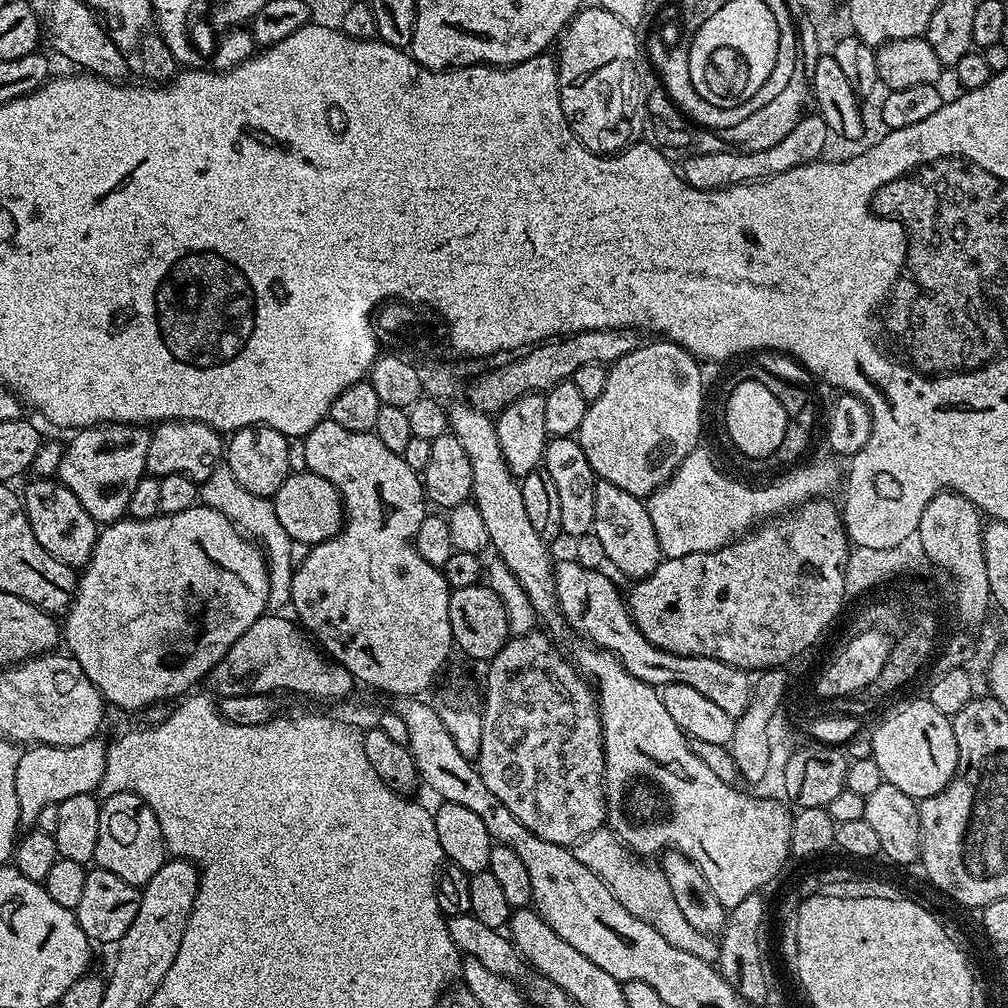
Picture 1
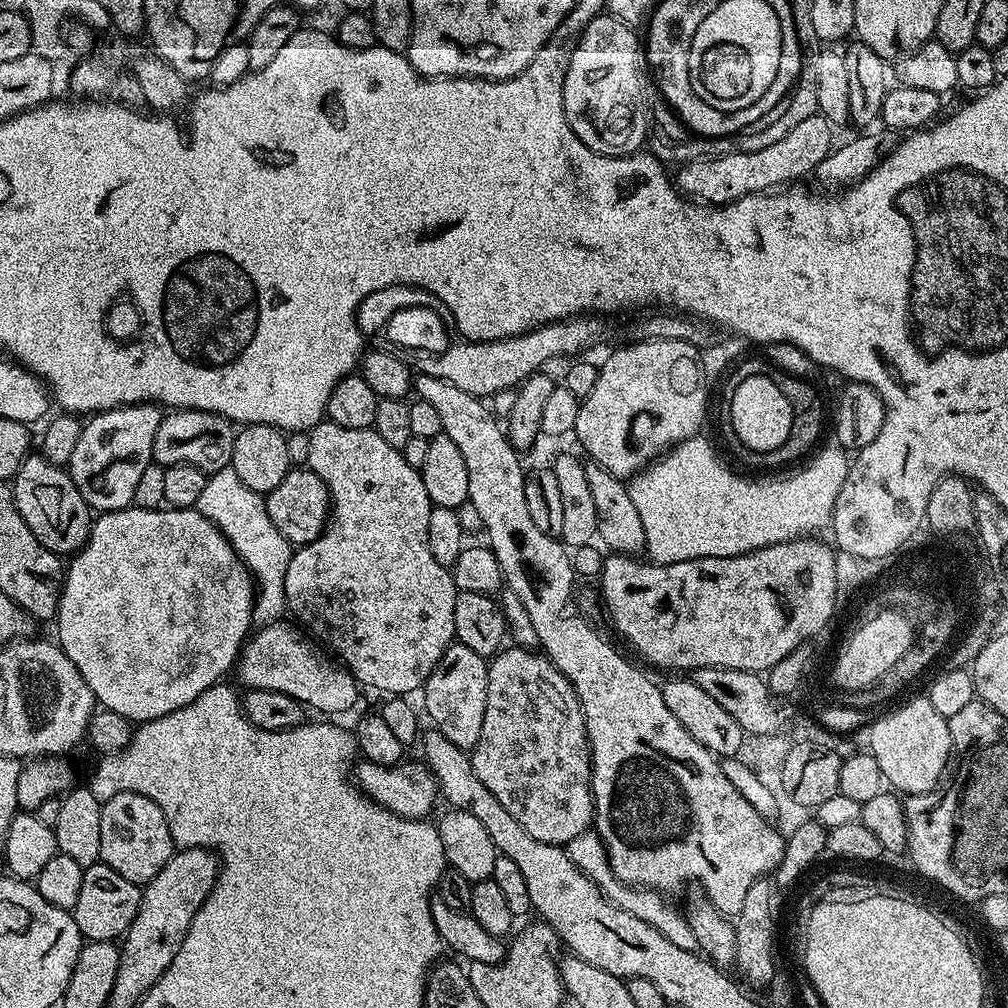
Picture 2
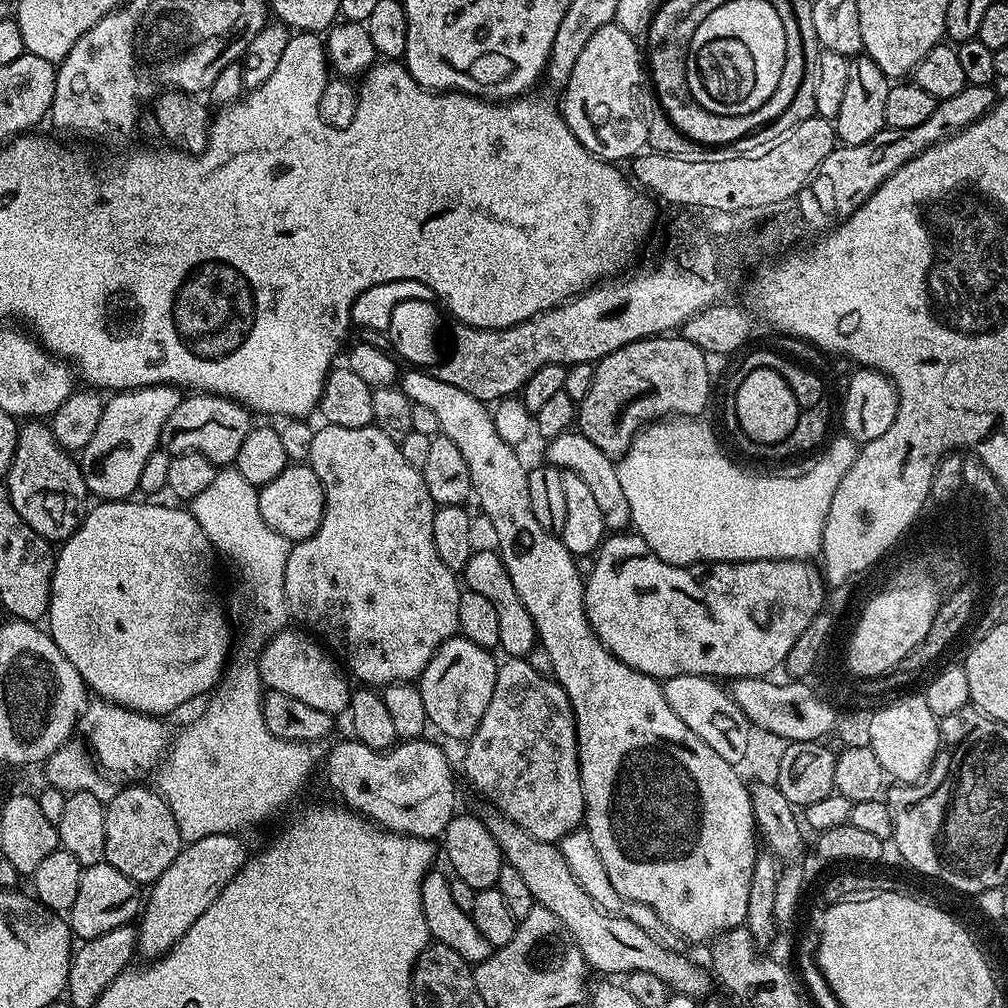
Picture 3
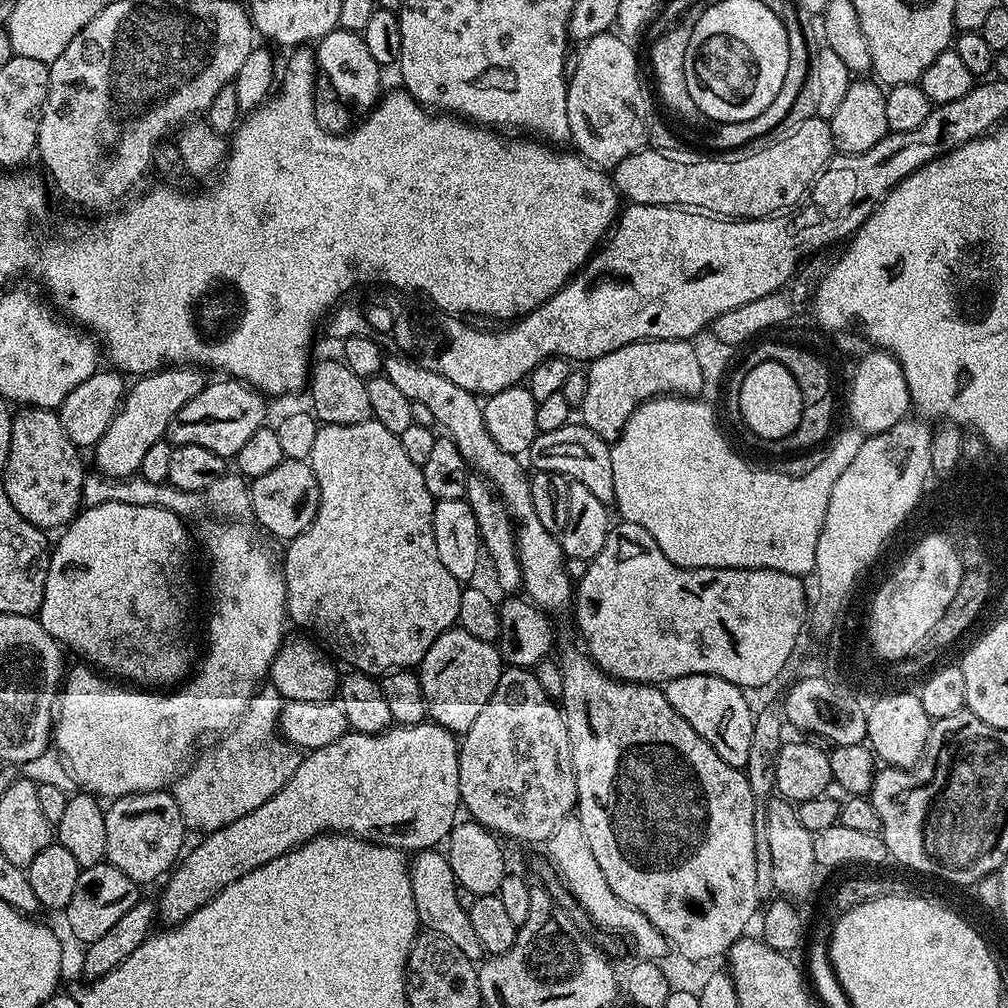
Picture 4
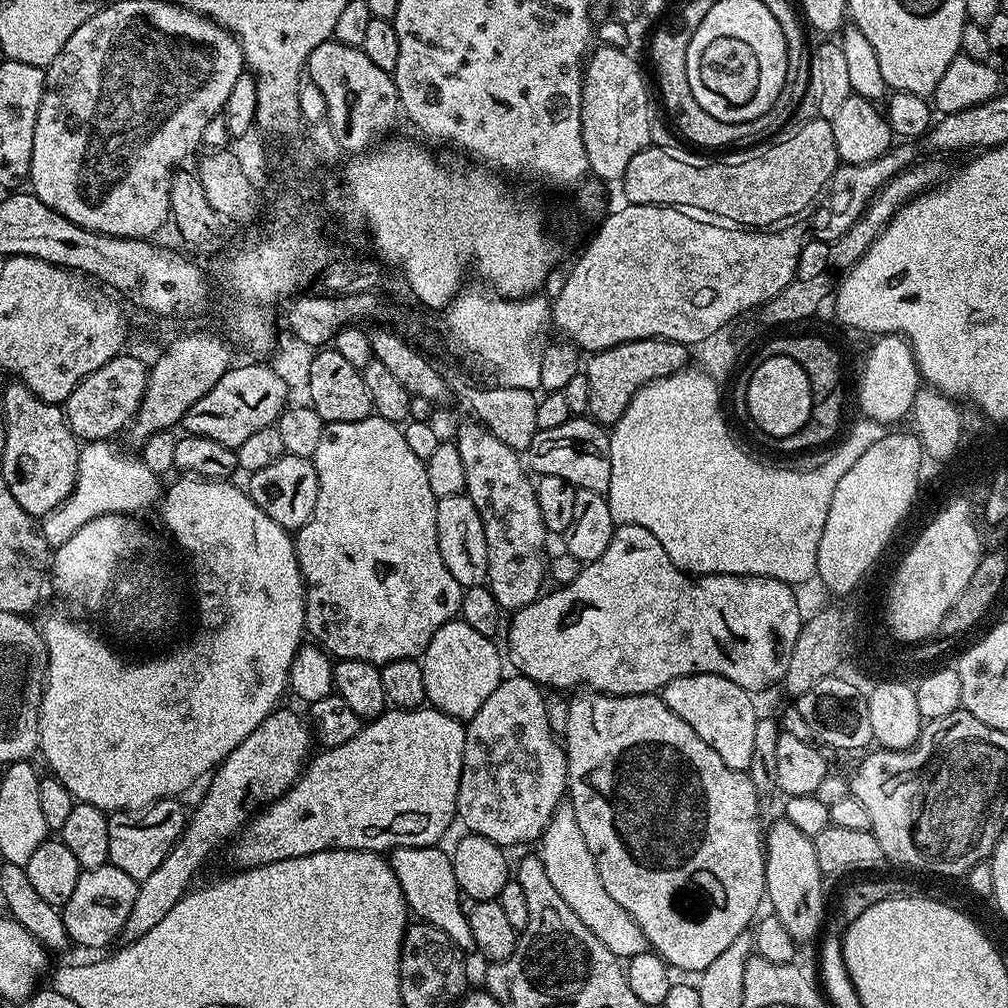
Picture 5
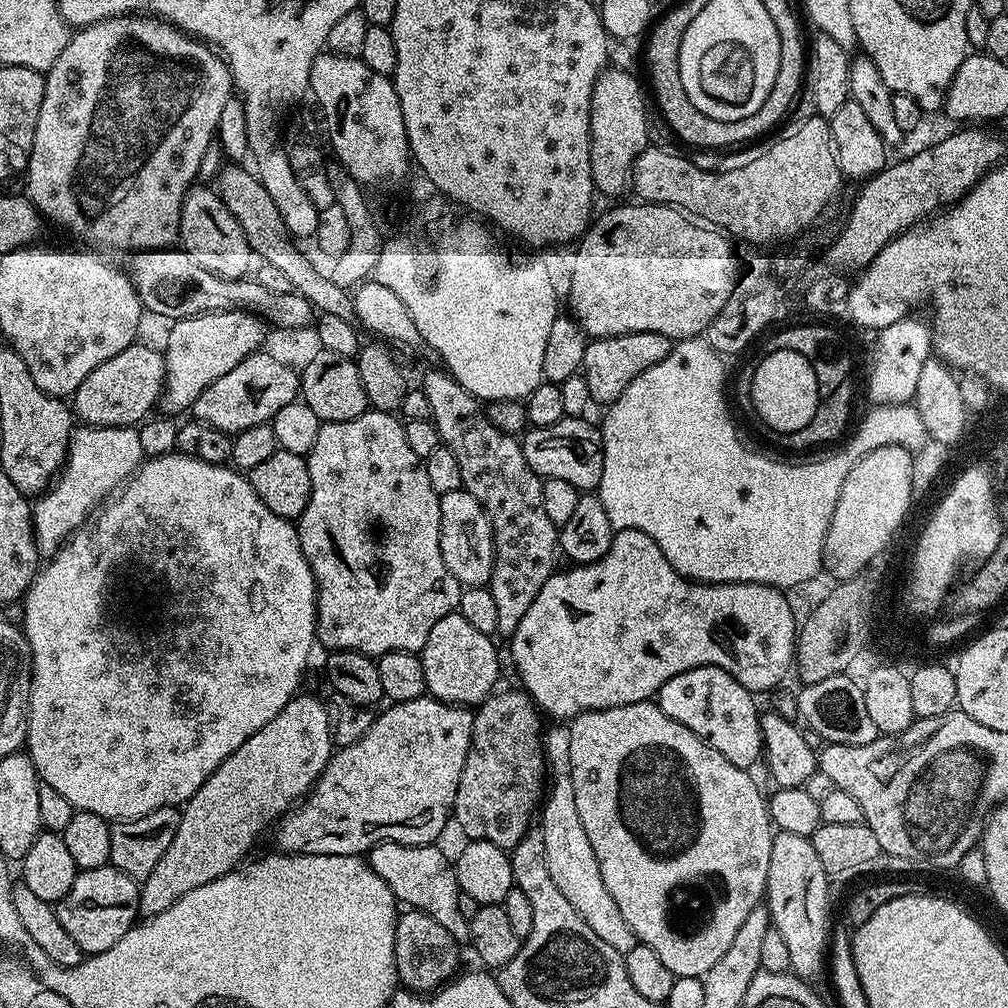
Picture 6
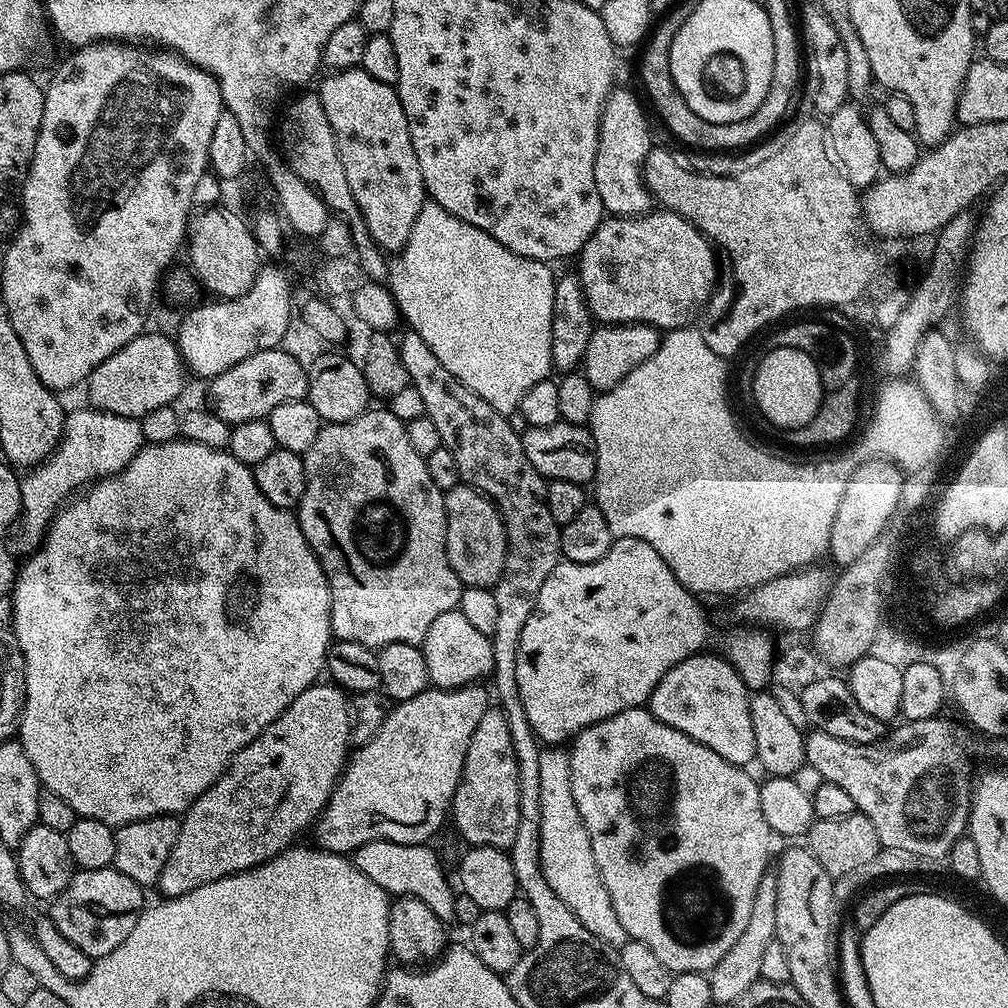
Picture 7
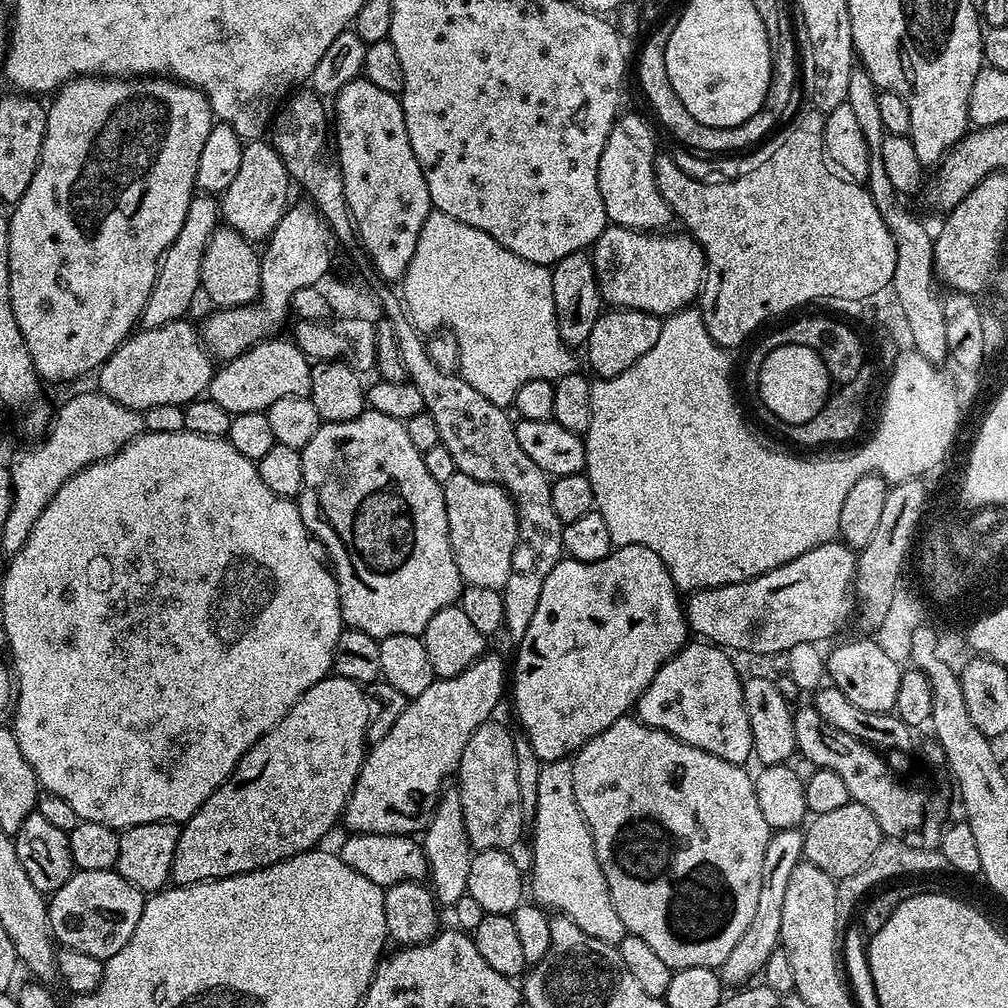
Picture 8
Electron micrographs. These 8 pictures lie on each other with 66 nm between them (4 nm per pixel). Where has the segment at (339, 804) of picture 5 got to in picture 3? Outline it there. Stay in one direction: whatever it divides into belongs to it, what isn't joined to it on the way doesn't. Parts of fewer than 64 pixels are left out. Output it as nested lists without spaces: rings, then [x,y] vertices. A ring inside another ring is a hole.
[[[355,738],[347,739],[329,750],[328,761],[322,764],[329,786],[340,795],[339,803],[390,832],[423,840],[443,837],[446,826],[457,811],[456,780],[452,777],[452,764],[447,754],[438,745],[431,744],[428,738],[397,742],[387,750],[371,748]],[[212,832],[209,836],[198,837],[193,844],[185,843],[181,847],[178,858],[174,858],[174,862],[170,862],[170,866],[166,866],[166,870],[162,870],[159,878],[147,889],[146,899],[138,916],[136,931],[139,955],[159,958],[168,953],[186,934],[186,930],[190,930],[190,926],[194,926],[194,922],[201,914],[218,899],[222,890],[226,890],[228,883],[240,873],[249,859],[250,851],[248,852],[247,846],[244,845],[243,838],[231,836],[228,832]]]

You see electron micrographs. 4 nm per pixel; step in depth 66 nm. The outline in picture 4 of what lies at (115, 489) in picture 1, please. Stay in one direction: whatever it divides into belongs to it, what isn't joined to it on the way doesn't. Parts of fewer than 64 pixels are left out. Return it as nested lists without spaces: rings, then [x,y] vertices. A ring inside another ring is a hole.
[[[169,366],[159,372],[149,372],[135,381],[136,385],[127,389],[124,403],[116,411],[106,434],[94,445],[96,452],[95,471],[104,478],[135,477],[142,466],[142,457],[154,442],[165,439],[170,418],[204,389],[205,373],[195,366]]]

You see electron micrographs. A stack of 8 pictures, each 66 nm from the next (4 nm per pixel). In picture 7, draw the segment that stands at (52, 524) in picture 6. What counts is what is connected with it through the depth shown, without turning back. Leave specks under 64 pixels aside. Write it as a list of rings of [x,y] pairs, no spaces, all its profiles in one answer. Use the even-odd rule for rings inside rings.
[[[83,407],[77,412],[67,413],[63,434],[55,451],[20,479],[23,506],[18,521],[18,542],[16,544],[15,541],[14,546],[23,553],[21,555],[29,555],[40,547],[43,534],[53,517],[73,493],[87,484],[122,471],[145,443],[138,420],[115,416],[103,412],[101,408]]]

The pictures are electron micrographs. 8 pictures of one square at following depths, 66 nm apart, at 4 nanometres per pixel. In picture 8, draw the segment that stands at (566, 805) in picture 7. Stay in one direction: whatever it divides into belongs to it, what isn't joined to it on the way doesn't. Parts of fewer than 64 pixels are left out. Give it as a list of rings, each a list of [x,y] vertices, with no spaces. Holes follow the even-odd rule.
[[[571,759],[541,763],[538,774],[538,802],[536,813],[530,817],[530,832],[531,828],[532,880],[530,876],[530,892],[531,895],[532,892],[536,895],[533,896],[535,903],[553,913],[570,918],[574,926],[590,934],[590,938],[598,938],[607,944],[619,945],[620,939],[626,934],[624,923],[622,918],[618,918],[618,910],[614,910],[614,902],[610,898],[610,890],[606,886],[602,866],[598,866],[592,835],[582,818],[582,810],[578,810],[578,802],[574,798],[574,770]]]

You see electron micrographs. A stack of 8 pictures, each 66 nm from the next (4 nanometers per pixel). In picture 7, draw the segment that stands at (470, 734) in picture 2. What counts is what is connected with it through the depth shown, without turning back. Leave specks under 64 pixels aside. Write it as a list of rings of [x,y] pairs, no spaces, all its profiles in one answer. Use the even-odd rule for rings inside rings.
[[[459,610],[442,614],[426,630],[423,645],[428,671],[428,683],[434,688],[464,688],[468,684],[480,684],[487,681],[492,674],[494,666],[494,650],[492,641],[486,634],[482,634],[460,613]]]

